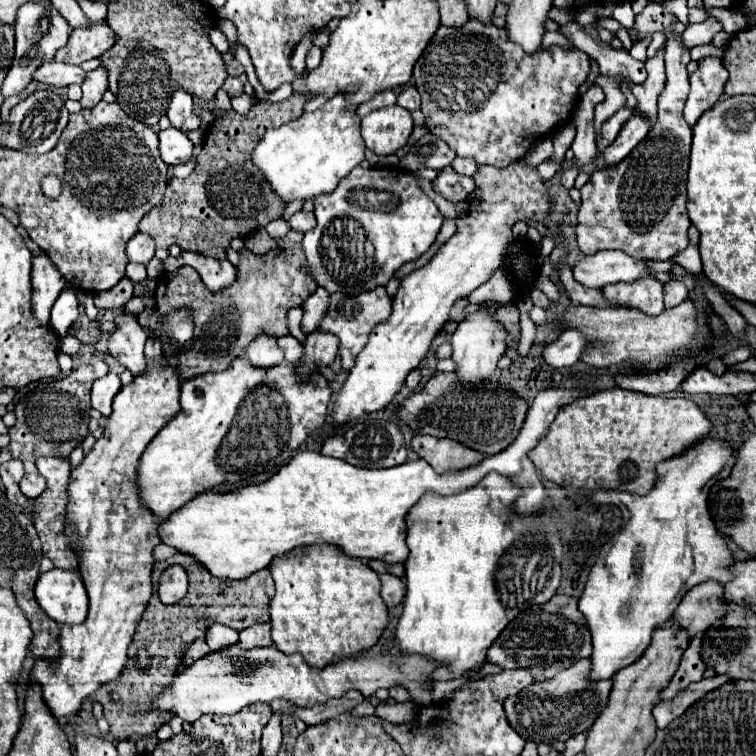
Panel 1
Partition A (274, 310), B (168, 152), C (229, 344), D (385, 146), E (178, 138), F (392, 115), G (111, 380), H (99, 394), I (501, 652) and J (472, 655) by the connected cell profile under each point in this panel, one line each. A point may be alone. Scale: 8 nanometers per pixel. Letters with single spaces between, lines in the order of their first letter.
A C
B E
D F
G H
I
J

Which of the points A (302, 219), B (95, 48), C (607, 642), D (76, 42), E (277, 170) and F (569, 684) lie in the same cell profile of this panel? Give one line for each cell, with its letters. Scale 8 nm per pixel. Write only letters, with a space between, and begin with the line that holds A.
A
B D
C
E
F

